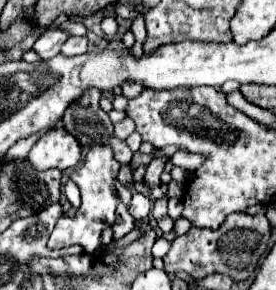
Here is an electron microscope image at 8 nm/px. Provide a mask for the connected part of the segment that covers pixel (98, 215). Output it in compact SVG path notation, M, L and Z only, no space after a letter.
M96 144L96 148L90 148L90 154L86 154L84 164L78 164L70 172L70 180L76 182L82 194L82 206L72 217L63 215L48 239L48 246L54 248L68 248L74 244L80 244L86 254L92 254L100 246L100 234L104 228L114 226L116 222L116 198L114 198L114 178L120 170L120 162L112 156L112 150L104 144Z

